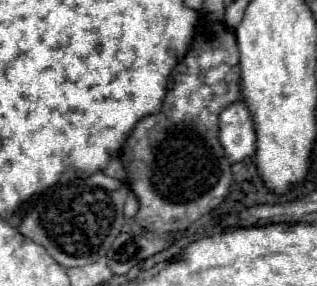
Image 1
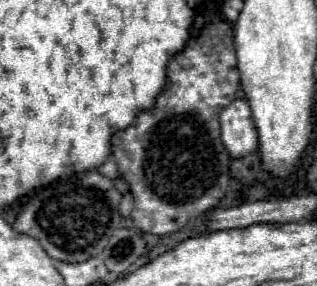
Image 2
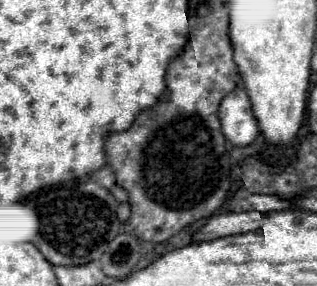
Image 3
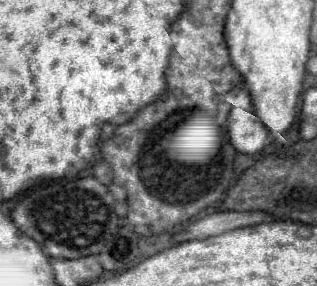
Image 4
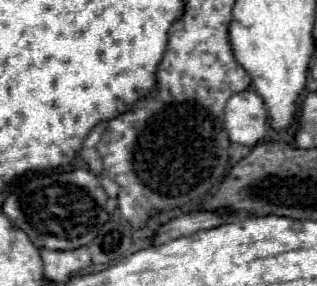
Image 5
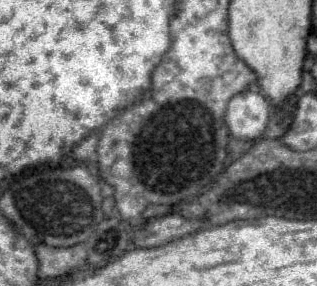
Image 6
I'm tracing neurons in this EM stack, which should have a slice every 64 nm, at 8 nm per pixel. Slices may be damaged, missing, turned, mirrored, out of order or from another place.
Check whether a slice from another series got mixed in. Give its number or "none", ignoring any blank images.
none

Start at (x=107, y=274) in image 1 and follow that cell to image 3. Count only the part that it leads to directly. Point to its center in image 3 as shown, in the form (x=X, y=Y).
(x=75, y=280)

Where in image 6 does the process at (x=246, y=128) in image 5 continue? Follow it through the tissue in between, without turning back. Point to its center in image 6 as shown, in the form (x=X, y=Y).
(x=248, y=114)

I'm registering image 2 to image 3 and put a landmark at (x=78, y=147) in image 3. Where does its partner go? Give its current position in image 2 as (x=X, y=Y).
(x=76, y=139)

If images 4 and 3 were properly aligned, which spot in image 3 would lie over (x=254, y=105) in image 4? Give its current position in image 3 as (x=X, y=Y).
(x=257, y=102)

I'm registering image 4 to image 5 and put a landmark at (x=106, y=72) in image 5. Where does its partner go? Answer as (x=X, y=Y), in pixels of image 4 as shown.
(x=111, y=77)

